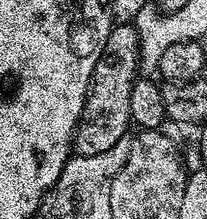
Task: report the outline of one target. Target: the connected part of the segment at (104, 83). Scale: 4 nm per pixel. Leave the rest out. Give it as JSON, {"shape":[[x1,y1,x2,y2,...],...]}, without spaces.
{"shape":[[113,23,110,38,106,38,106,46,94,66,84,113,81,114,76,132,72,135,72,151,75,155,106,154,106,150,125,139,124,135,129,135,128,128,132,124,130,90,134,90,134,82,141,71,140,56,139,38,134,24]]}

